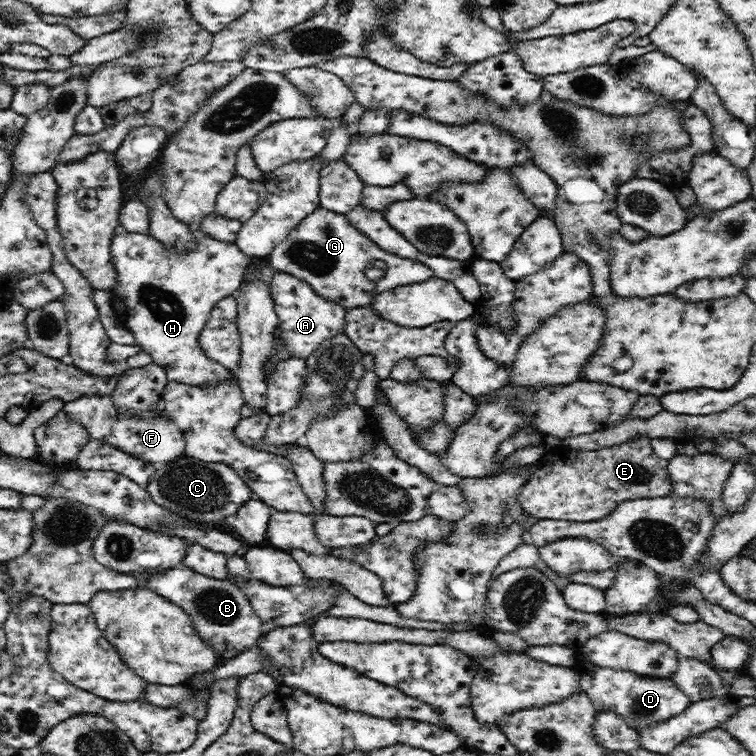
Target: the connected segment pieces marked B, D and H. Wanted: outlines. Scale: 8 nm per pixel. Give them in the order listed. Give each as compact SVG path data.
M172 568L151 576L143 586L180 606L190 616L199 638L213 649L221 661L233 659L245 648L254 646L262 634L261 618L254 612L248 597L230 579L214 580L190 568Z
M591 661L576 663L573 667L578 674L580 690L584 691L600 711L612 711L622 716L634 730L654 725L684 712L690 706L689 696L674 683L673 678L650 676L628 669L601 667Z
M196 224L189 229L196 246L192 250L176 251L145 234L131 233L121 226L116 228L110 244L114 267L118 271L118 284L112 288L112 310L117 321L132 332L135 344L150 355L154 363L163 367L169 382L192 388L218 388L225 381L237 382L237 376L234 371L206 356L199 343L199 336L218 301L238 291L246 277L244 272L248 259L235 242L213 239L208 233L202 233Z

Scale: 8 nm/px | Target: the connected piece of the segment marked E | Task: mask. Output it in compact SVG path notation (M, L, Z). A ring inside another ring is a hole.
M647 438L630 440L618 447L604 448L600 451L579 451L575 463L565 462L561 451L545 451L545 454L536 463L536 470L528 480L519 488L517 502L526 513L538 518L551 518L558 520L590 522L609 516L618 507L618 504L628 500L654 499L670 496L673 484L668 476L666 459L655 455Z

